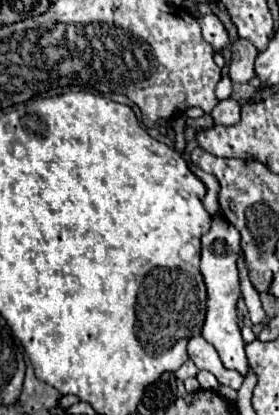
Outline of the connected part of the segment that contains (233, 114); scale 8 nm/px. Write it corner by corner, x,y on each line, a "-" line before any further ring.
233,98
221,100
213,110
211,110
211,118
215,120
215,124
221,126
235,126
239,122
239,112
241,112
241,104

